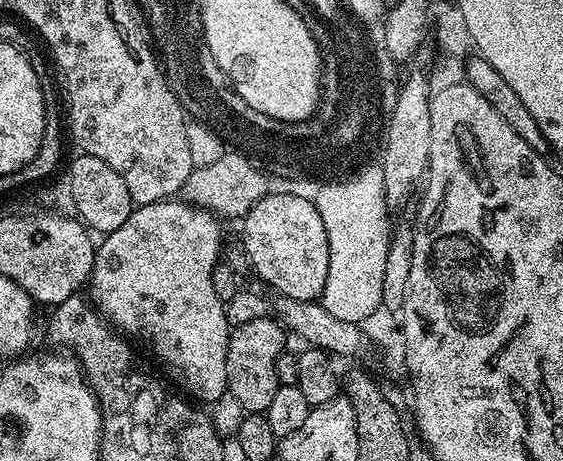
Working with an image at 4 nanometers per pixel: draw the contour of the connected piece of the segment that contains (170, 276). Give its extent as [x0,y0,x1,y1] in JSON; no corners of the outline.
[92,199,231,403]

